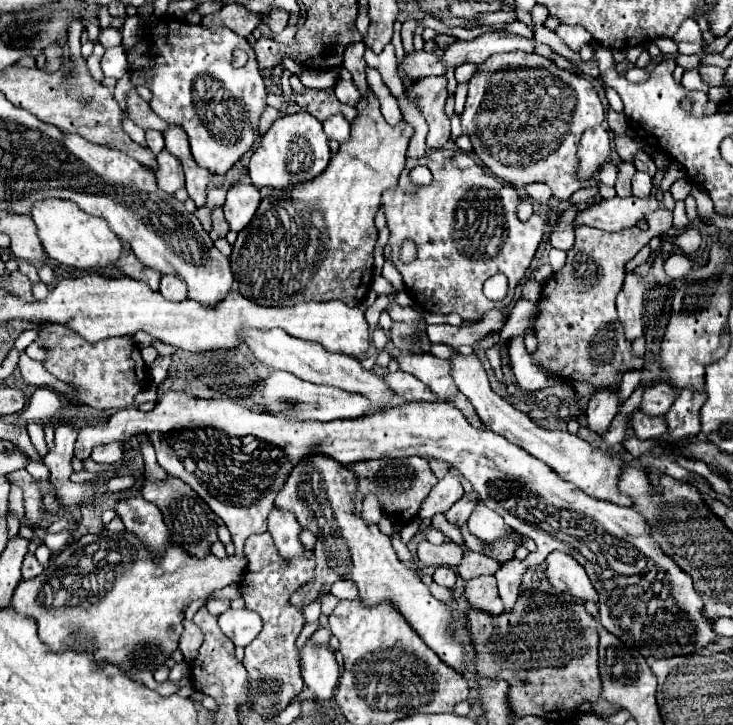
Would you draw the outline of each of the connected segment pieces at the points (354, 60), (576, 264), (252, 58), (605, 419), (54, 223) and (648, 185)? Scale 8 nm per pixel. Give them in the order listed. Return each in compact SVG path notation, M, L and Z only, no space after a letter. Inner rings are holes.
M356 43L354 47L350 47L344 53L344 67L352 73L354 83L358 85L360 93L364 95L368 91L368 83L366 83L366 61L364 61L364 45Z
M578 227L576 229L576 241L572 249L566 253L566 263L560 271L552 273L548 281L542 285L542 297L538 301L538 317L534 321L534 333L538 339L538 347L534 353L530 353L534 365L544 369L546 373L560 377L568 383L580 381L580 383L592 383L594 387L614 387L620 383L622 373L630 369L642 369L644 357L636 357L632 353L632 341L626 341L622 323L616 315L614 299L618 291L622 289L624 277L626 277L626 263L654 237L654 231L642 231L638 227L634 229L622 229L616 233L598 231L594 227Z
M162 15L148 31L148 51L130 63L132 71L148 73L146 87L152 91L152 111L182 127L190 139L196 163L210 173L226 173L258 139L258 119L266 107L266 87L258 71L256 55L246 37L226 27L204 29ZM244 49L248 63L242 69L230 65L232 51Z
M598 389L594 391L594 395L590 397L588 409L586 409L586 417L588 417L588 429L592 433L604 433L612 419L618 413L618 389Z
M38 201L30 215L38 227L38 237L46 255L62 265L76 269L100 269L116 263L122 253L122 241L110 231L106 219L88 215L72 201Z
M636 171L636 175L632 177L632 195L634 197L650 197L652 191L652 177L648 173Z

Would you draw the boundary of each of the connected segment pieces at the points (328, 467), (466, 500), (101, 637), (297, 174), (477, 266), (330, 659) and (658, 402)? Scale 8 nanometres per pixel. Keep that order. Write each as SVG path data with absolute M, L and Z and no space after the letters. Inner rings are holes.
M314 455L314 457L308 457L306 461L300 461L292 471L290 471L290 477L286 479L286 485L278 491L276 495L276 507L280 509L288 509L296 515L298 523L306 529L310 529L316 537L316 555L318 555L318 561L326 561L330 563L330 571L326 573L316 573L314 577L314 583L312 585L306 585L306 589L302 589L302 593L296 593L292 597L292 603L294 605L302 605L306 607L318 593L320 587L324 585L332 585L334 581L338 579L350 579L358 585L360 589L360 599L366 603L366 605L378 605L380 601L384 599L390 599L398 611L406 617L406 621L414 627L414 631L426 641L426 645L446 663L450 665L452 669L460 671L462 669L462 663L464 663L464 647L454 639L452 631L450 631L450 623L452 623L452 615L450 615L450 609L446 607L446 603L438 601L432 597L432 593L428 591L428 587L422 583L422 579L412 571L408 569L404 563L400 563L400 559L396 557L396 551L390 543L390 537L380 533L378 525L376 523L366 523L360 513L362 513L362 495L358 493L358 487L356 487L356 481L354 481L354 473L350 473L350 467L346 465L338 465L338 461L328 461L328 457L322 457L322 455Z
M464 493L464 497L446 511L446 517L454 525L462 525L468 521L468 517L476 505L478 505L478 495L476 493Z
M100 531L100 533L96 533L96 535L82 535L78 541L70 543L66 549L62 549L60 553L56 553L56 555L52 557L48 569L44 569L42 575L38 575L38 577L34 577L34 579L30 579L30 581L20 581L18 587L16 587L16 591L14 591L14 597L12 597L12 607L14 607L18 613L28 615L28 617L34 617L34 619L38 621L38 635L40 635L40 639L50 647L50 651L74 649L76 645L84 645L84 643L98 643L100 647L98 647L96 653L94 653L94 659L96 659L98 663L106 663L106 661L110 661L110 663L118 665L120 669L124 669L132 679L142 681L146 687L158 691L160 695L172 695L172 693L176 693L176 691L180 689L180 685L160 685L160 683L154 681L152 673L154 673L156 667L160 667L160 665L172 655L172 651L178 649L178 639L180 639L180 635L182 635L182 619L184 619L184 611L186 611L186 607L188 607L192 601L196 601L196 599L204 599L204 597L208 597L210 593L218 591L218 589L224 589L224 587L230 585L230 583L238 583L238 581L242 579L244 571L246 571L246 565L248 565L246 555L242 555L242 557L234 555L234 557L218 559L216 555L208 553L204 559L190 557L184 549L180 549L180 545L174 545L170 539L168 539L168 543L166 543L166 549L164 549L162 557L158 557L158 555L154 555L152 551L148 551L148 549L142 545L142 541L138 541L138 537L134 537L132 533L126 533L126 531L122 531L122 533ZM48 577L50 577L50 607L48 607L48 593L46 593Z
M296 113L296 115L284 115L278 117L270 129L260 139L258 149L250 157L250 177L252 183L260 187L272 187L272 189L288 189L296 183L310 181L316 175L320 175L330 161L330 147L328 137L322 131L322 123L318 123L316 117L310 113Z
M434 149L422 159L408 157L406 167L400 175L400 181L394 189L386 189L382 195L386 223L390 227L390 245L392 245L392 263L402 273L406 293L414 303L428 313L458 313L464 321L480 321L480 317L490 309L506 309L512 303L514 287L524 277L546 229L542 217L530 217L522 223L516 217L516 203L520 201L516 189L500 181L498 177L486 173L470 155L458 149ZM414 167L430 167L432 183L426 187L414 187L410 181L410 171ZM410 239L416 243L416 259L410 263L400 261L400 245ZM504 273L508 277L508 295L502 301L490 301L482 293L482 285L488 277Z
M308 639L300 652L300 667L302 667L302 677L306 687L310 687L318 699L330 699L334 695L340 671L338 671L338 663L334 659L330 645L315 645Z
M662 381L644 391L640 409L648 415L664 415L672 407L676 397L678 397L678 389L670 389L670 385L666 385L666 381Z

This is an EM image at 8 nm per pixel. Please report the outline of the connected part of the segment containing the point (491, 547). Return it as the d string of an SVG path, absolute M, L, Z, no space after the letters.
M512 529L508 531L508 537L504 539L498 539L498 541L492 541L492 543L486 543L486 549L482 551L484 555L504 563L504 561L510 561L514 559L514 551L518 545L522 545L522 535L520 533L514 533Z

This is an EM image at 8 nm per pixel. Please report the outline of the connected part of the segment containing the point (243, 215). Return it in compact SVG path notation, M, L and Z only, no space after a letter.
M238 181L228 189L226 203L222 209L232 231L242 231L252 221L260 199L260 191L246 181Z

